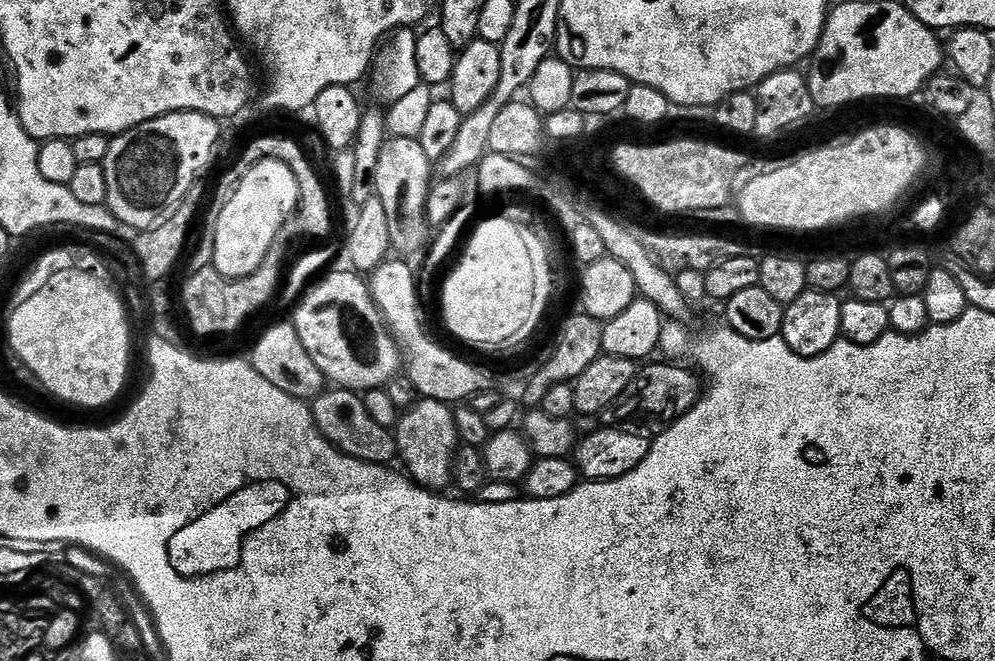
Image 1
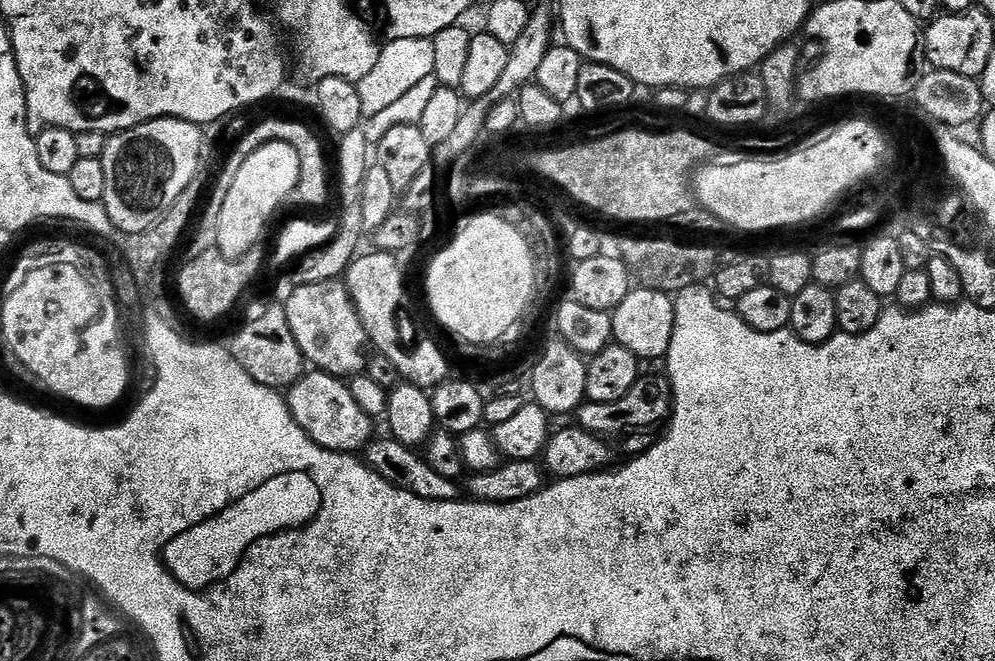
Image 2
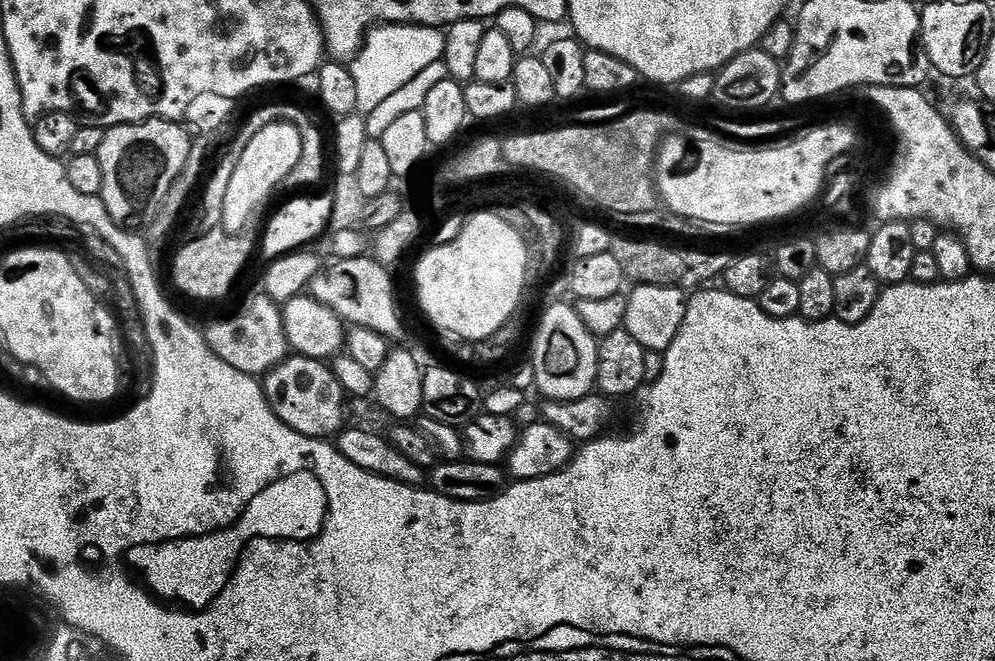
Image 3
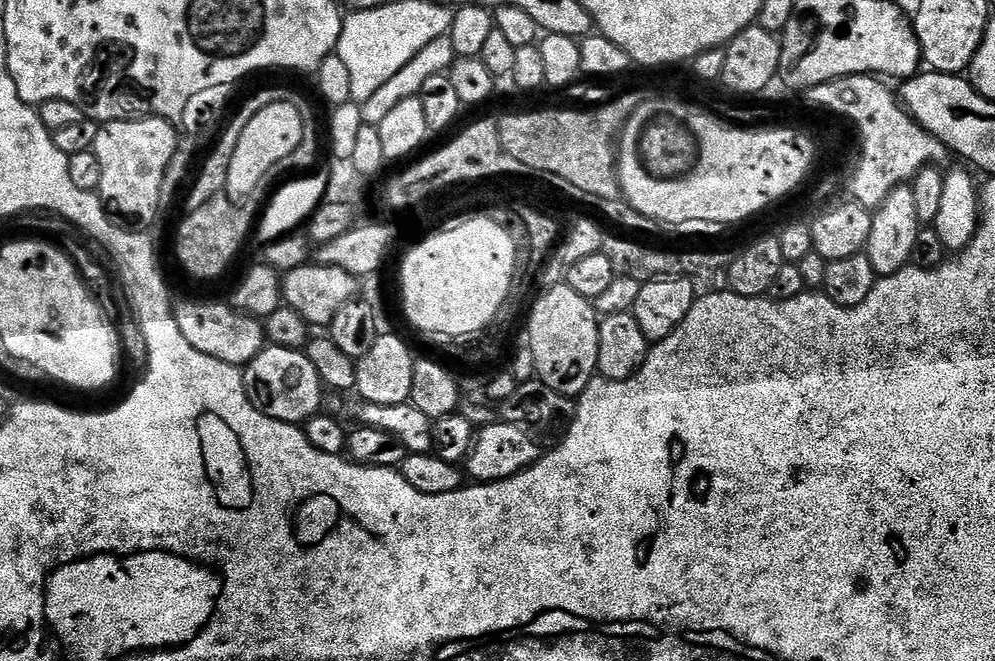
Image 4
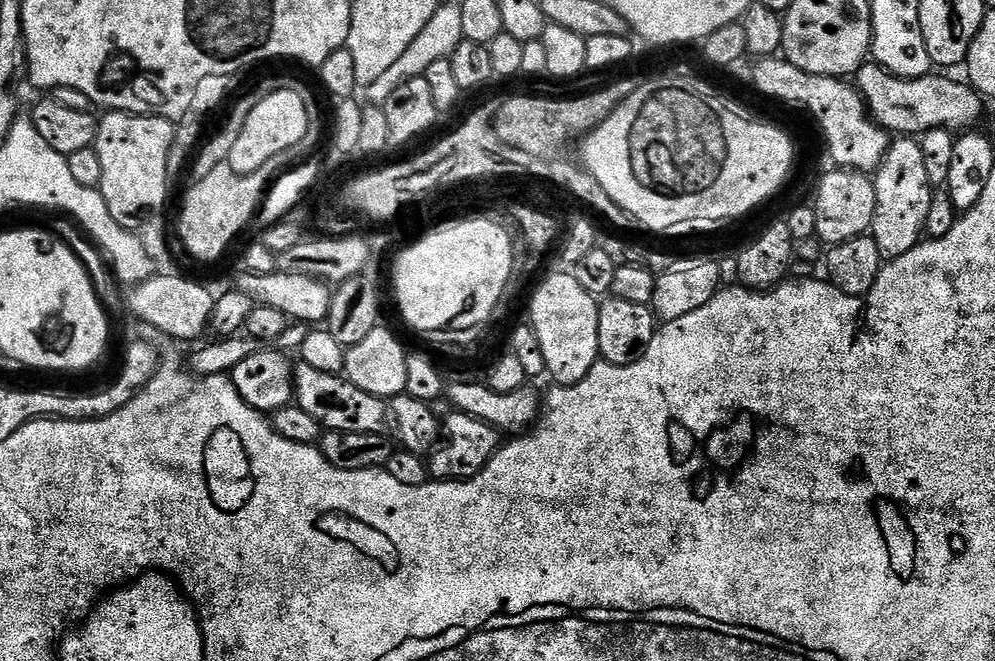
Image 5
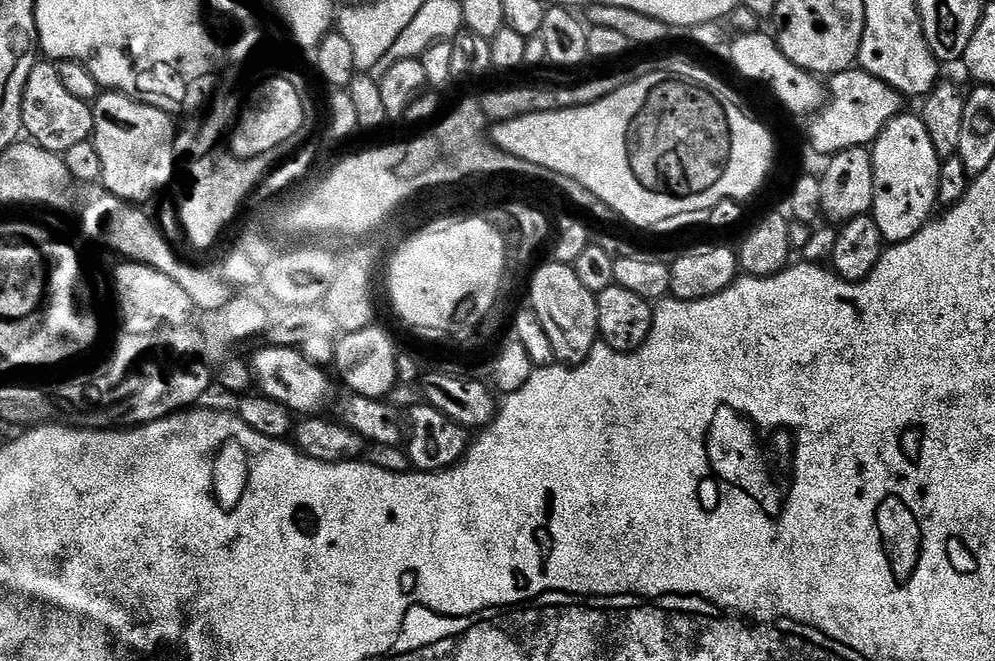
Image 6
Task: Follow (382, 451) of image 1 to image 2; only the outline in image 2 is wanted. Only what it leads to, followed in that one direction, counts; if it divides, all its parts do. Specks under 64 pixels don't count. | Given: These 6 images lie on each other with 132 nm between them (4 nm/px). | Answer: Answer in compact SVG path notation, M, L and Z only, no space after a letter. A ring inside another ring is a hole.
M319 370L305 371L300 380L287 389L286 399L294 422L302 426L304 433L315 444L326 450L360 454L374 439L373 417L358 407L358 402L354 402L347 383L341 377L331 376L328 372Z

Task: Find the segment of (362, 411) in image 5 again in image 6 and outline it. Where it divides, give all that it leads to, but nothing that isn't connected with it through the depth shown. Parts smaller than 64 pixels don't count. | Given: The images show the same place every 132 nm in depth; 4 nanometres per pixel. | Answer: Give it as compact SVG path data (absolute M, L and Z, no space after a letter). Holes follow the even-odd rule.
M273 344L263 347L250 356L252 378L259 395L281 403L292 414L300 412L301 417L323 413L328 399L329 404L333 399L333 377L325 369L314 366L314 362L306 362L306 358L298 348L279 348Z

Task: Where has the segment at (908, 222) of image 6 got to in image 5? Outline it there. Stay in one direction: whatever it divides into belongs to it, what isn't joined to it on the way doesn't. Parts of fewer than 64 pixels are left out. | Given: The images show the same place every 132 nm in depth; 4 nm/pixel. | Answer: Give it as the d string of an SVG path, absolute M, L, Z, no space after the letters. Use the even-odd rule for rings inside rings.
M896 138L888 145L884 161L874 173L876 185L876 209L870 234L874 242L878 242L878 250L885 261L902 258L914 246L921 243L926 226L926 213L930 210L930 202L934 186L926 174L925 159L922 158L919 139Z

